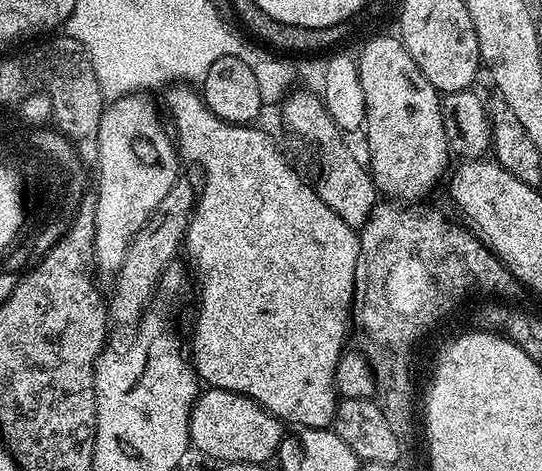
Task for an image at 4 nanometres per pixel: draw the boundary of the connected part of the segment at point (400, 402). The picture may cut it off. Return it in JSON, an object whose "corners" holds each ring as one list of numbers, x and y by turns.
{"corners":[[380,201,376,203,373,211,369,215,369,219,359,230,359,251,362,261,357,261,356,271,354,273,354,317,361,325,362,334,358,337,358,351,365,355,365,359,370,364,370,368,374,370,375,375,375,398,379,403,380,410,384,417,388,419,390,424,390,433,394,433,394,445,399,445,400,448,407,450,409,448,408,433,412,425,410,422,414,419,414,411,416,409,416,379,412,373,412,369,408,365,404,365,406,359,414,349,416,343,420,342,444,317,454,312,456,307,470,294,470,293,486,293,490,297,501,297,507,300,515,300,516,296,522,292,521,282,514,277,514,274,509,268,477,236,471,231,467,231,458,224,450,221,448,218,434,212,434,211,420,211,418,207,405,207,399,205,394,201]]}

